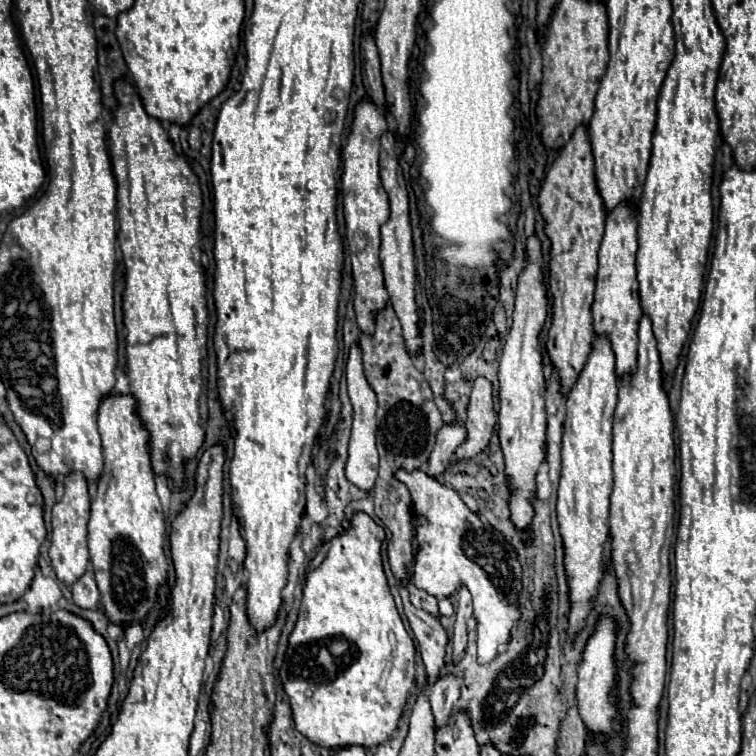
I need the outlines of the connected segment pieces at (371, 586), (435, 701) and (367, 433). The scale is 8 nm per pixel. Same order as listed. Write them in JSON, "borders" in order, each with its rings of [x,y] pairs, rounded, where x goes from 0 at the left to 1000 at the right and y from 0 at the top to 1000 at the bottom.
{"borders":[[[[470,677],[462,688],[462,698],[440,714],[427,717],[419,730],[425,743],[406,759],[396,817],[382,841],[374,881],[369,884],[369,897],[388,939],[390,963],[427,989],[456,989],[462,984],[491,989],[507,984],[525,963],[530,934],[546,907],[549,852],[533,828],[507,759],[507,712],[507,698],[496,693],[488,680]]],[[[586,889],[586,894],[570,907],[570,937],[575,944],[575,963],[589,960],[597,952],[597,939],[607,926],[610,897],[602,897],[597,889]]],[[[472,452],[464,455],[462,460],[462,476],[459,476],[459,516],[462,516],[462,526],[467,534],[467,569],[464,569],[464,585],[462,585],[462,608],[459,608],[459,635],[467,638],[470,643],[480,646],[480,648],[491,648],[491,643],[496,640],[499,632],[499,593],[496,593],[496,566],[499,566],[499,524],[493,524],[493,513],[488,513],[488,505],[483,503],[483,489],[478,481],[478,458]]]]}

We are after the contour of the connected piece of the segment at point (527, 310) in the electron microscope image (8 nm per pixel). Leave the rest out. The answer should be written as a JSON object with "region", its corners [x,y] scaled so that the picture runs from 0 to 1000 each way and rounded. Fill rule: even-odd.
{"region":[[[705,312],[697,317],[700,352],[687,362],[679,431],[665,458],[665,474],[660,484],[660,579],[668,606],[668,627],[676,648],[673,675],[676,690],[684,704],[700,701],[708,675],[705,659],[710,653],[710,624],[721,608],[721,497],[718,471],[713,466],[713,439],[724,421],[724,392],[716,365],[716,323]]]}

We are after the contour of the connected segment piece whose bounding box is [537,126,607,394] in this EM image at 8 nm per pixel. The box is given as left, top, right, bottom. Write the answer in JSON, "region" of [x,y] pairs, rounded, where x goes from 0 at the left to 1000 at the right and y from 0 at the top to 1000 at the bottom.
{"region":[[[766,167],[755,185],[739,198],[716,246],[710,267],[721,291],[721,312],[729,320],[726,384],[731,389],[731,418],[721,463],[737,489],[742,521],[747,521],[753,519],[753,508],[763,503],[763,492],[769,492],[774,484],[774,471],[779,471],[779,455],[784,452],[782,402],[790,365],[790,333],[798,317],[803,288],[798,265],[787,246],[784,204],[774,167]]]}

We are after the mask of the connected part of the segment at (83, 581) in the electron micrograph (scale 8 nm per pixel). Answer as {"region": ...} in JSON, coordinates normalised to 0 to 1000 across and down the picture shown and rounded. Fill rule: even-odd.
{"region":[[[118,751],[102,767],[102,772],[94,775],[94,783],[97,783],[99,799],[104,799],[107,804],[128,804],[134,786],[131,786],[131,778],[128,778],[128,770],[126,770],[126,762],[123,762],[123,751]]]}

